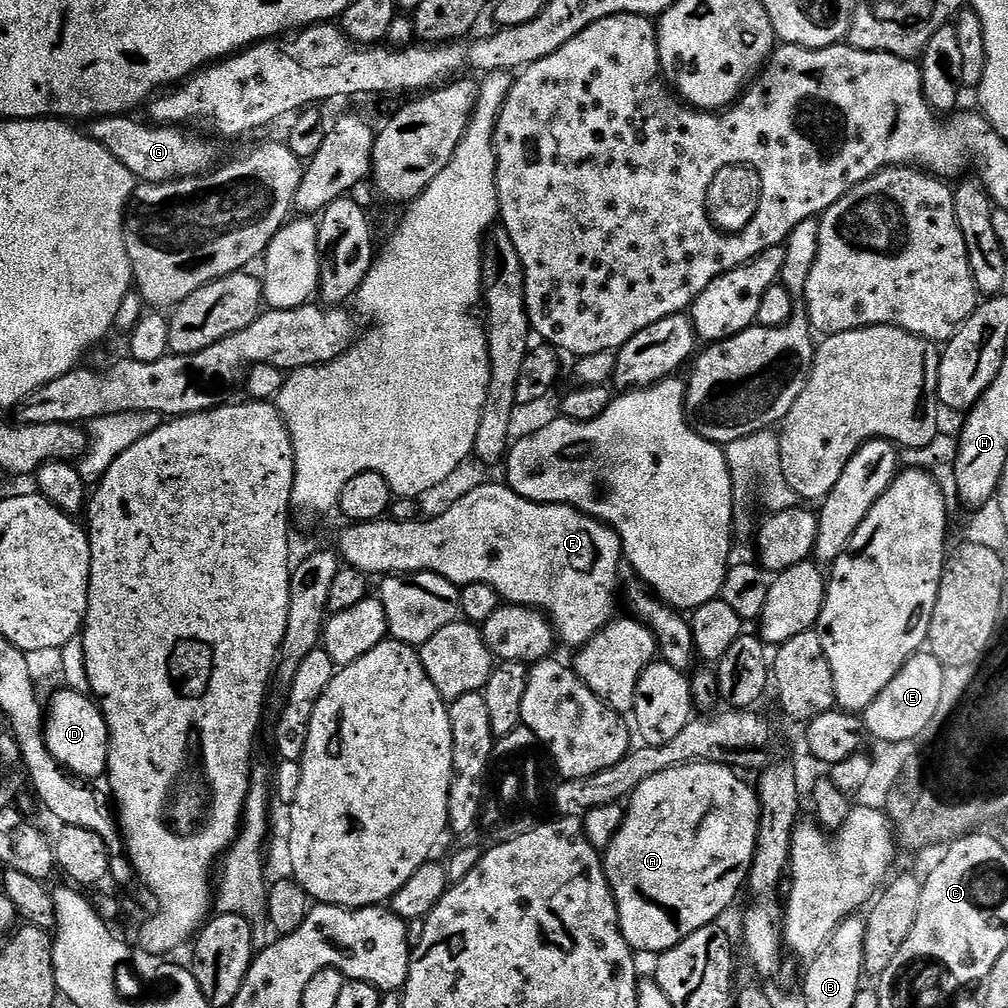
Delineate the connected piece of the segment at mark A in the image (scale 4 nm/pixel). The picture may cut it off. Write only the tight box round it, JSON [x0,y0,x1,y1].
[602,762,760,954]

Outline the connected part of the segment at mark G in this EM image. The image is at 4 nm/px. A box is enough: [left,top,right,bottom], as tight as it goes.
[86,114,217,184]

